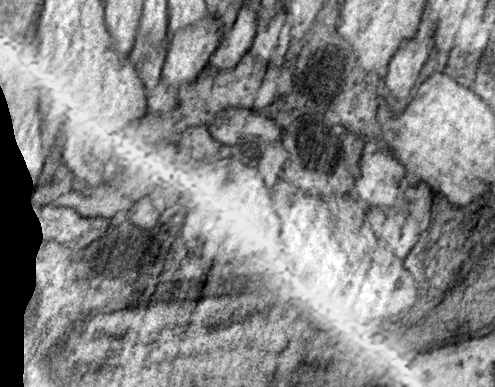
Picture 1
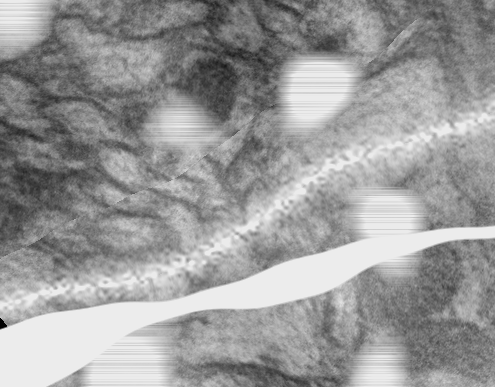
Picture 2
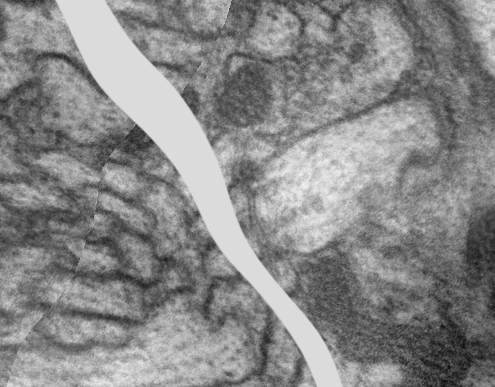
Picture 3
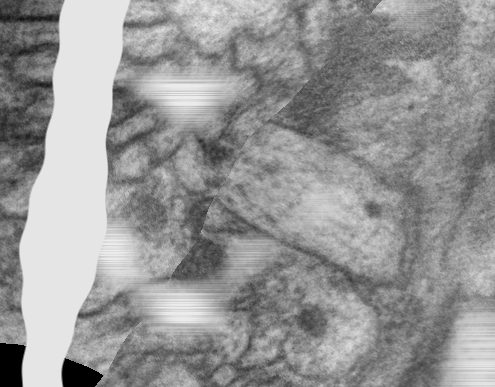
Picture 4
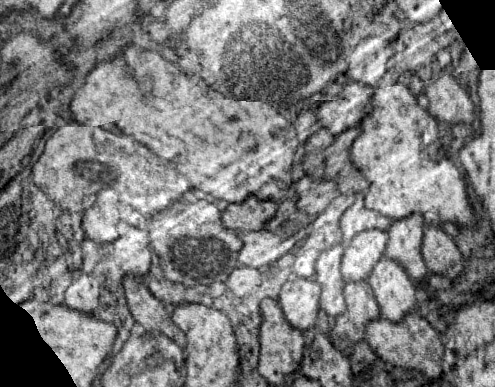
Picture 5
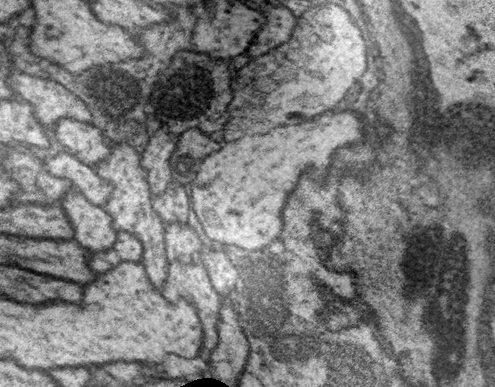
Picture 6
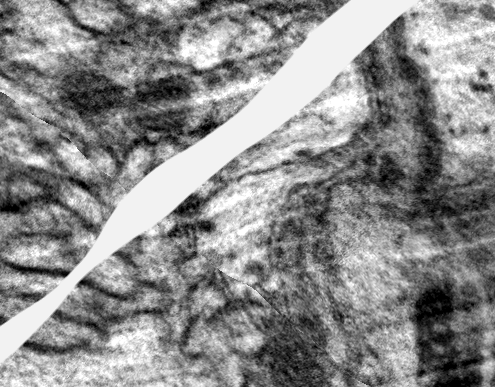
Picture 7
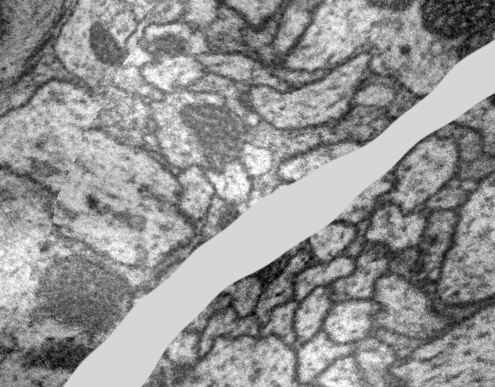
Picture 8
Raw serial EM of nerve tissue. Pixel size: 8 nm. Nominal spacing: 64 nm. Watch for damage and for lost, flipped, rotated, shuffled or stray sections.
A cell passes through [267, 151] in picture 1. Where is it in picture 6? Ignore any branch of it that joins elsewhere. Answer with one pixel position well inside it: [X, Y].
[193, 145]

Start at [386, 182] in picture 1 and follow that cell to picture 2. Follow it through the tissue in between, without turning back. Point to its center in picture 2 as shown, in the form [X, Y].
[240, 28]

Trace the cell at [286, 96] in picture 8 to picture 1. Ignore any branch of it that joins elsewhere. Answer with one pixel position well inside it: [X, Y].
[373, 19]

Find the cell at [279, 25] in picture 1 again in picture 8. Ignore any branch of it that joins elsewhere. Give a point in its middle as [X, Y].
[327, 241]

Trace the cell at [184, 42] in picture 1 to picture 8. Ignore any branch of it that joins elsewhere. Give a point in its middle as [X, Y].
[310, 315]

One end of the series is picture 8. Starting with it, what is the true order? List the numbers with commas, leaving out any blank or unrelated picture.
8, 5, 2, 4, 3, 6, 7, 1

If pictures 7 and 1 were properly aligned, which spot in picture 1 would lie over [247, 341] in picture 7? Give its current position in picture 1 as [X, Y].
[147, 214]

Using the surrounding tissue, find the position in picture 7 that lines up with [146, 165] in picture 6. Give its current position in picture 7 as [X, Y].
[128, 176]

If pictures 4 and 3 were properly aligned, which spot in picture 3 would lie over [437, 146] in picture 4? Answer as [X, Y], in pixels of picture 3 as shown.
[457, 232]

